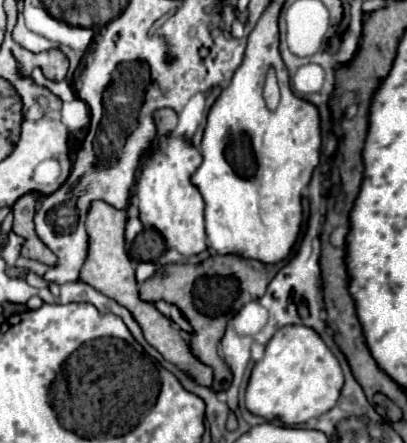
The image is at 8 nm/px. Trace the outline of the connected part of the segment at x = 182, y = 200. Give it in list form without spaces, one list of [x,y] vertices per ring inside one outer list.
[[[168,134],[156,144],[136,182],[142,224],[156,228],[164,236],[166,244],[176,248],[184,256],[192,256],[206,250],[204,200],[198,188],[190,182],[190,176],[200,164],[202,154],[196,146],[192,146],[190,140],[174,138]]]

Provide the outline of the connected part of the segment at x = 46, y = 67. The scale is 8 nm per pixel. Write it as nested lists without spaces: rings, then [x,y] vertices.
[[[50,50],[50,52],[42,52],[40,54],[40,68],[44,70],[46,78],[62,80],[62,78],[66,78],[68,62],[66,62],[66,56],[62,52]]]

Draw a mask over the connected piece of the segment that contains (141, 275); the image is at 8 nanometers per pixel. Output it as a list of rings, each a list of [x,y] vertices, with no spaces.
[[[140,262],[140,264],[136,266],[136,280],[138,280],[138,282],[148,280],[156,270],[158,270],[158,264],[152,264],[152,262]]]

